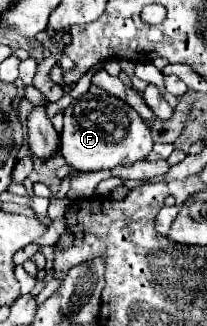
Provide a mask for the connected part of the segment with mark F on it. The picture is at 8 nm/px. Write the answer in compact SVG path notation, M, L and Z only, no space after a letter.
M87 91L79 99L75 99L67 109L65 109L65 127L61 133L61 153L69 165L73 165L79 171L99 171L99 169L113 169L117 165L133 165L135 161L145 159L151 149L153 149L153 139L151 131L145 125L145 121L133 111L125 101L109 95L109 93L91 93Z

